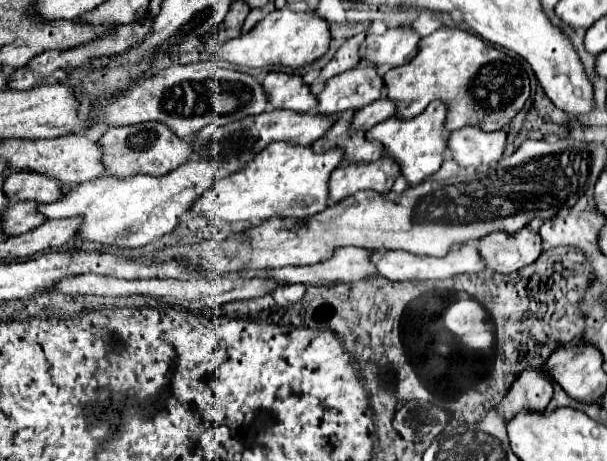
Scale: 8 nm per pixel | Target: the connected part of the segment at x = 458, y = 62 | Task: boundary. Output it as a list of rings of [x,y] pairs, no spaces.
[[[446,26],[422,38],[414,60],[388,70],[384,74],[384,88],[388,100],[396,106],[398,118],[418,116],[432,100],[444,102],[448,106],[448,132],[464,126],[476,126],[484,132],[502,130],[522,110],[530,96],[528,74],[516,58],[488,46],[476,34]]]

